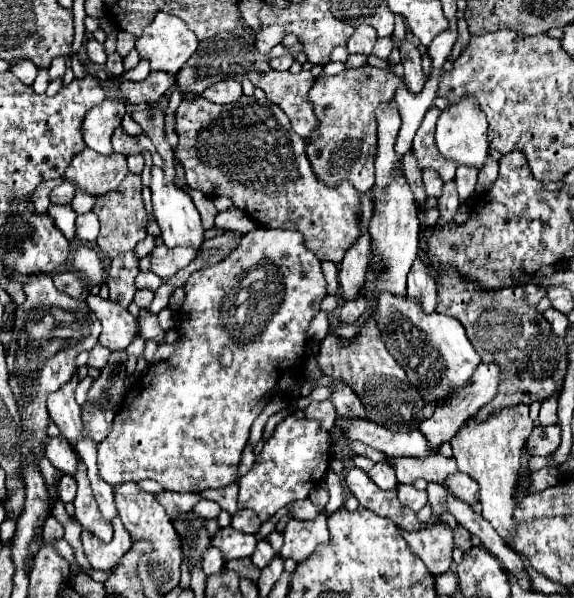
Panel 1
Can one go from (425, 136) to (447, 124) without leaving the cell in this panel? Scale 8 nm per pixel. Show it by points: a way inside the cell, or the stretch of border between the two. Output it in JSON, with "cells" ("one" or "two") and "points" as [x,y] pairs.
{"cells":"two","points":[[441,111],[436,125],[436,147],[446,159],[452,160],[457,166]]}

